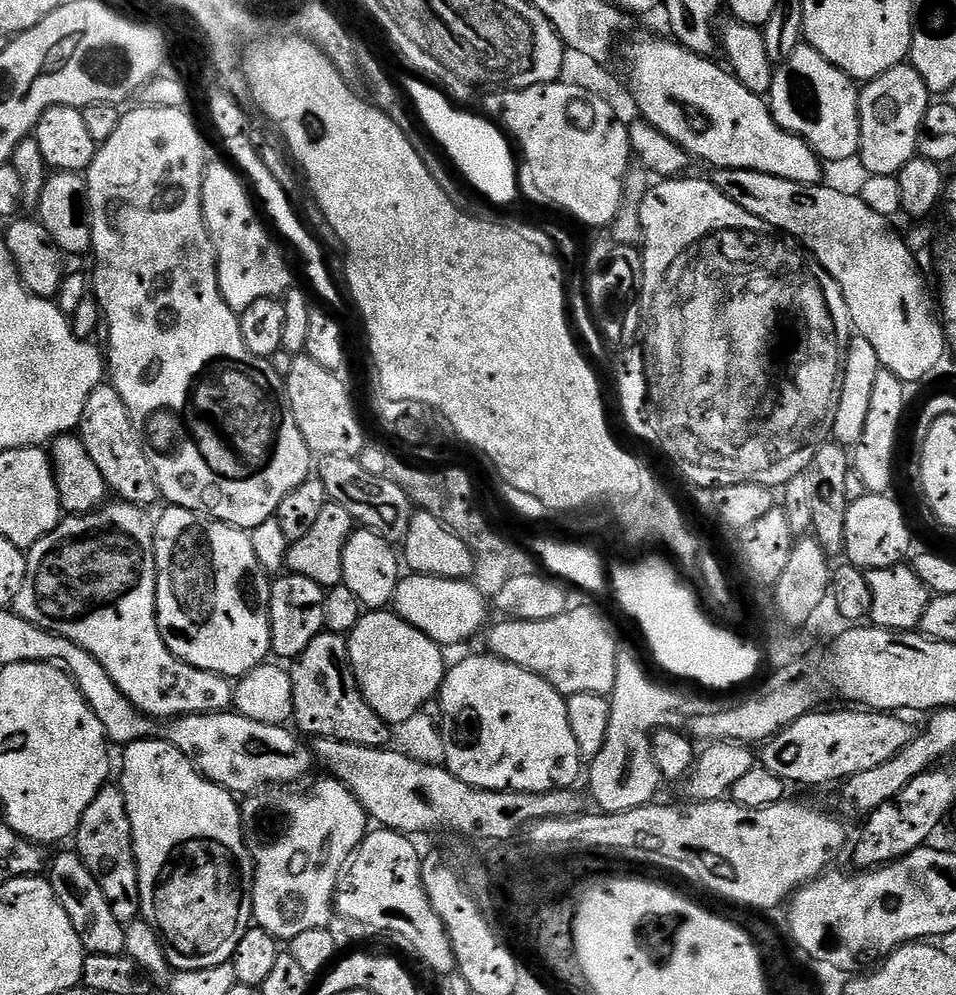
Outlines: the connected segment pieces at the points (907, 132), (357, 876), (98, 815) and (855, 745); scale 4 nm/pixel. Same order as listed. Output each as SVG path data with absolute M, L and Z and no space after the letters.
M905 62L886 70L878 78L867 81L860 88L860 150L858 160L864 163L868 176L886 174L898 176L908 162L918 156L920 146L920 127L930 103L930 93L922 74L914 70L911 63Z
M377 827L369 831L340 874L334 908L339 915L341 912L345 916L345 921L361 925L373 933L389 932L397 936L430 971L445 978L457 971L456 955L446 926L442 918L438 918L424 889L420 873L422 852L408 840L411 839L405 833L389 828Z
M119 787L101 788L94 802L86 806L86 814L82 814L82 822L76 831L74 843L74 851L80 855L82 862L86 862L98 886L102 886L102 894L106 894L106 902L110 902L110 911L114 913L114 918L118 918L118 922L125 926L133 920L141 919L140 883L132 845L132 827Z
M810 710L798 717L777 736L764 741L758 752L759 763L789 785L844 782L890 762L914 737L914 731L903 720L903 715L875 710L848 711L852 712Z

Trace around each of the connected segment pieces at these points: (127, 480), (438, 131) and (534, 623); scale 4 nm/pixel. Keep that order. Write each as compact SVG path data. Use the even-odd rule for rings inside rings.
M111 383L100 384L94 394L90 394L86 410L82 410L78 435L91 460L98 465L102 478L108 484L109 493L125 500L127 504L146 509L151 509L152 503L161 499L158 482L154 478L148 453L142 447L140 434L132 424L126 402L122 402L118 390Z
M423 79L420 80L414 81L409 86L408 92L412 95L417 110L420 111L418 120L426 129L427 135L439 145L443 155L454 165L455 171L465 181L468 179L482 195L489 196L500 204L510 203L515 196L518 196L516 173L518 164L514 159L509 137L491 119L483 115L471 116L468 112L455 112L452 108L444 109L439 94L431 88L433 85Z
M569 607L567 612L558 614L558 618L545 620L513 620L504 618L501 624L493 623L487 629L487 651L499 660L510 662L514 666L522 666L522 670L530 670L538 674L550 686L554 686L560 695L567 698L574 694L598 694L611 697L616 681L616 653L618 643L616 636L608 629L608 624L592 608Z

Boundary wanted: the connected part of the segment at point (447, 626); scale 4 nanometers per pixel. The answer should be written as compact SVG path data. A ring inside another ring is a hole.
M408 574L401 579L394 601L397 616L410 622L410 626L422 630L422 634L441 646L464 644L480 631L481 635L489 623L488 608L490 612L489 601L487 604L483 594L468 580L447 580L419 574Z

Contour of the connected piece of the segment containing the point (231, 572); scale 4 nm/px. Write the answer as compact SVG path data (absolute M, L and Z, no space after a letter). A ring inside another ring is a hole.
M165 507L165 512L155 517L156 537L154 538L154 550L156 551L156 621L158 630L162 634L162 642L182 662L194 666L203 672L212 672L216 676L225 678L239 678L245 676L250 670L254 670L269 659L272 651L272 639L270 638L270 594L272 585L269 573L262 570L258 557L254 555L252 537L243 528L235 528L233 524L224 524L220 520L211 520L208 516L200 516L185 508Z

